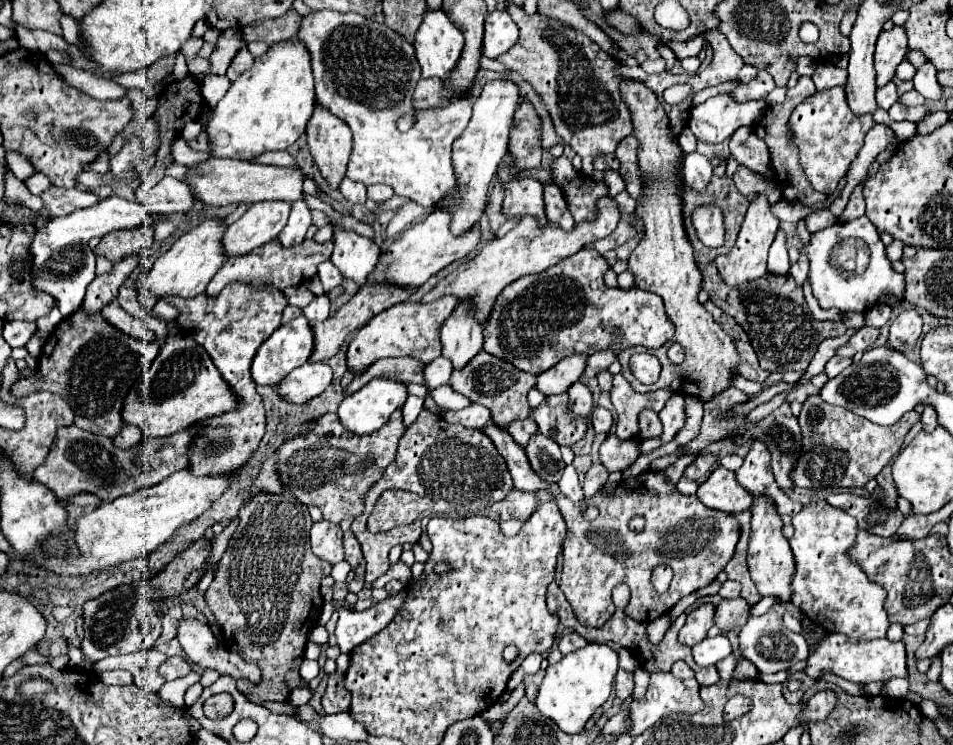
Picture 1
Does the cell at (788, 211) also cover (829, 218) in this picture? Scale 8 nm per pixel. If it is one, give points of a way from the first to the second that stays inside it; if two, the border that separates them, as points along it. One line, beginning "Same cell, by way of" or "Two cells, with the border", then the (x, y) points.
Two cells, with the border (804, 221), (804, 219), (811, 213), (815, 213), (817, 211), (829, 208)

